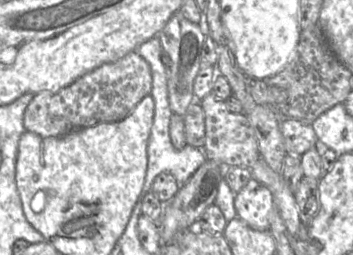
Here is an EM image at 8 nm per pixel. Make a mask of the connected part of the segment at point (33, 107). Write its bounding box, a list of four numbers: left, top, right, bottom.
[24,51,152,137]

